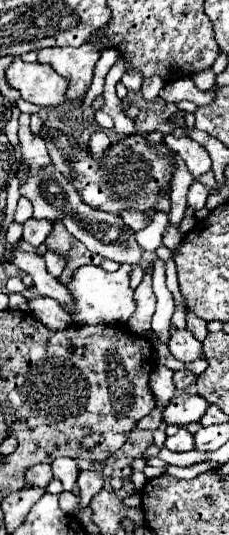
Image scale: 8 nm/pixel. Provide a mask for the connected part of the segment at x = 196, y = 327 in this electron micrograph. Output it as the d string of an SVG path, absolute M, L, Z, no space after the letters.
M184 303L184 307L186 307L186 329L190 329L190 331L192 331L192 335L194 335L198 341L206 339L206 335L208 335L206 321L202 321L200 317L196 317L196 315L188 309L188 305L186 305L186 303Z

